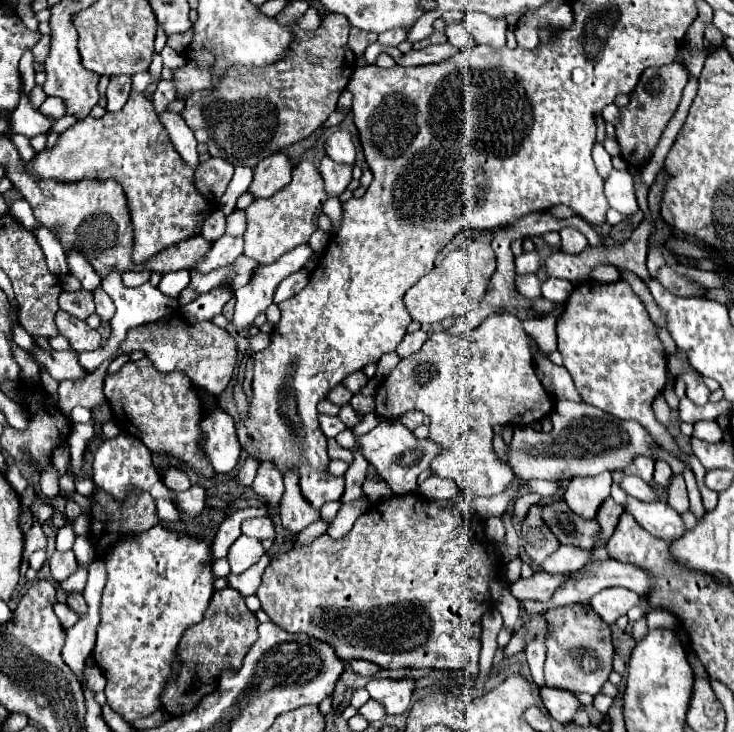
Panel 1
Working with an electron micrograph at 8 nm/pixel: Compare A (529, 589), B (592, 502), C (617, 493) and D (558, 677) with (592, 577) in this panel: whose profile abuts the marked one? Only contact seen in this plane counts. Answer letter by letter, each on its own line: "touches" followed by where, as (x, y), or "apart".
A: touches (549, 598)
B: apart
C: apart
D: touches (561, 606)

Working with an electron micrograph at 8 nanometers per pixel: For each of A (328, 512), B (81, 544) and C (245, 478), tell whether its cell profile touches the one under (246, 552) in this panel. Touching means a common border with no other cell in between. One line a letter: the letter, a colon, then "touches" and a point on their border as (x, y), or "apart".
A: apart
B: apart
C: apart

